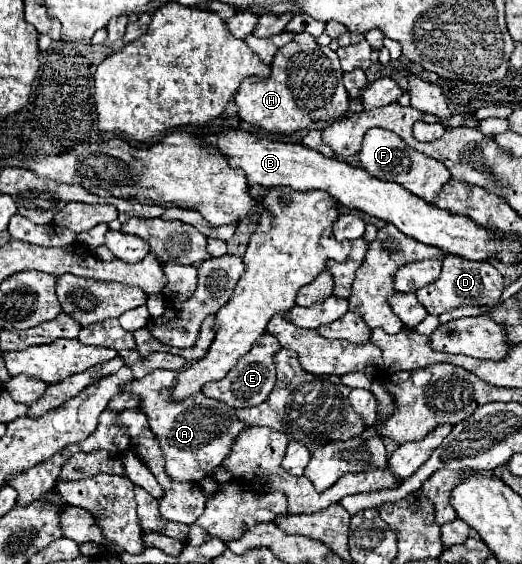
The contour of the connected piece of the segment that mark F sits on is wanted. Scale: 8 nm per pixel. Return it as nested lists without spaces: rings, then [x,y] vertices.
[[[373,128],[365,132],[363,146],[359,152],[359,162],[371,176],[379,180],[397,182],[405,190],[417,194],[419,198],[425,198],[425,202],[431,202],[431,204],[439,196],[443,184],[451,180],[451,170],[443,162],[433,160],[417,150],[411,150],[397,134],[393,134],[391,130],[383,130],[383,128]]]

